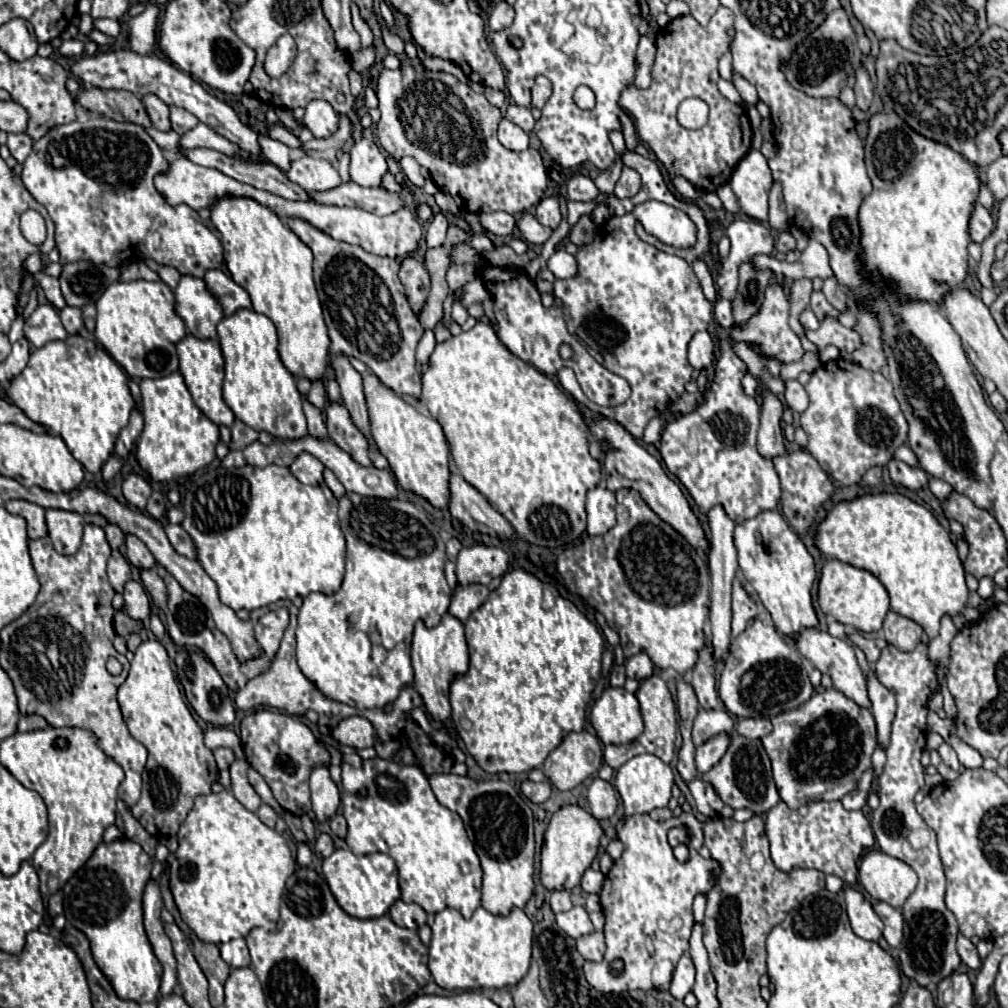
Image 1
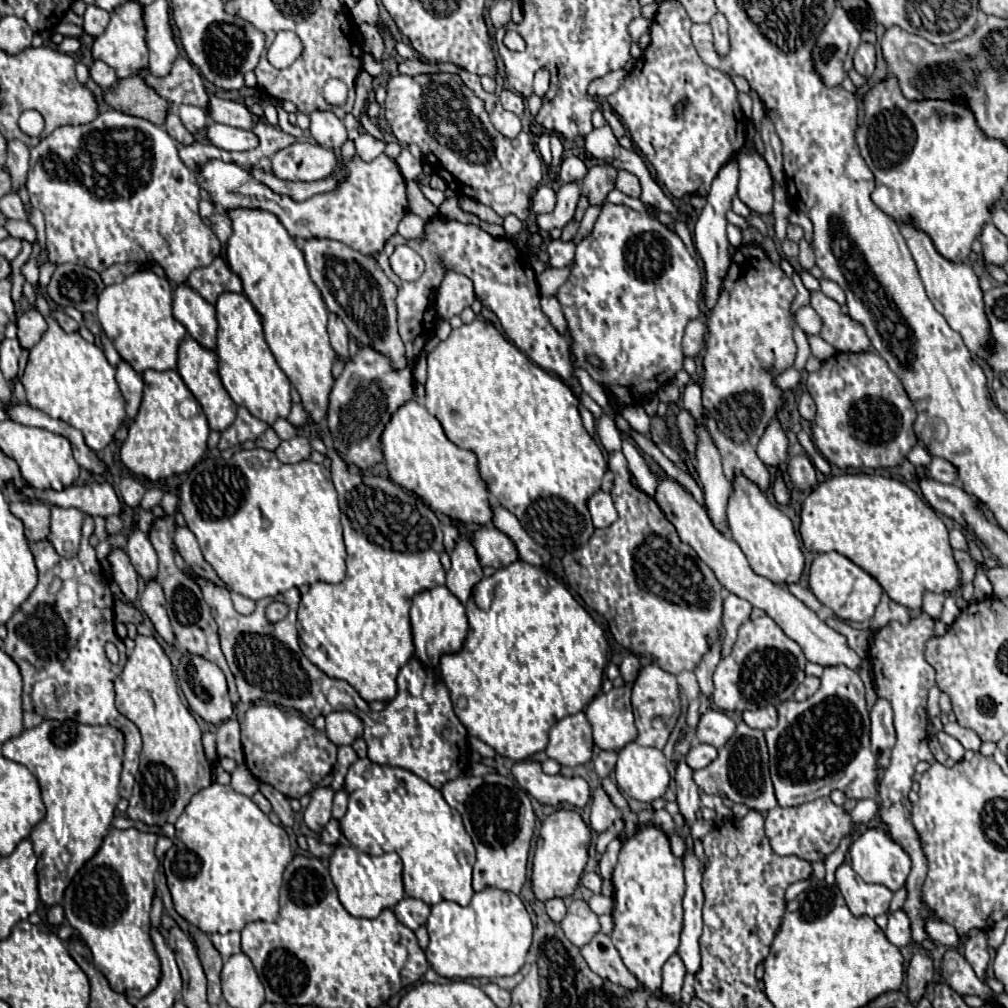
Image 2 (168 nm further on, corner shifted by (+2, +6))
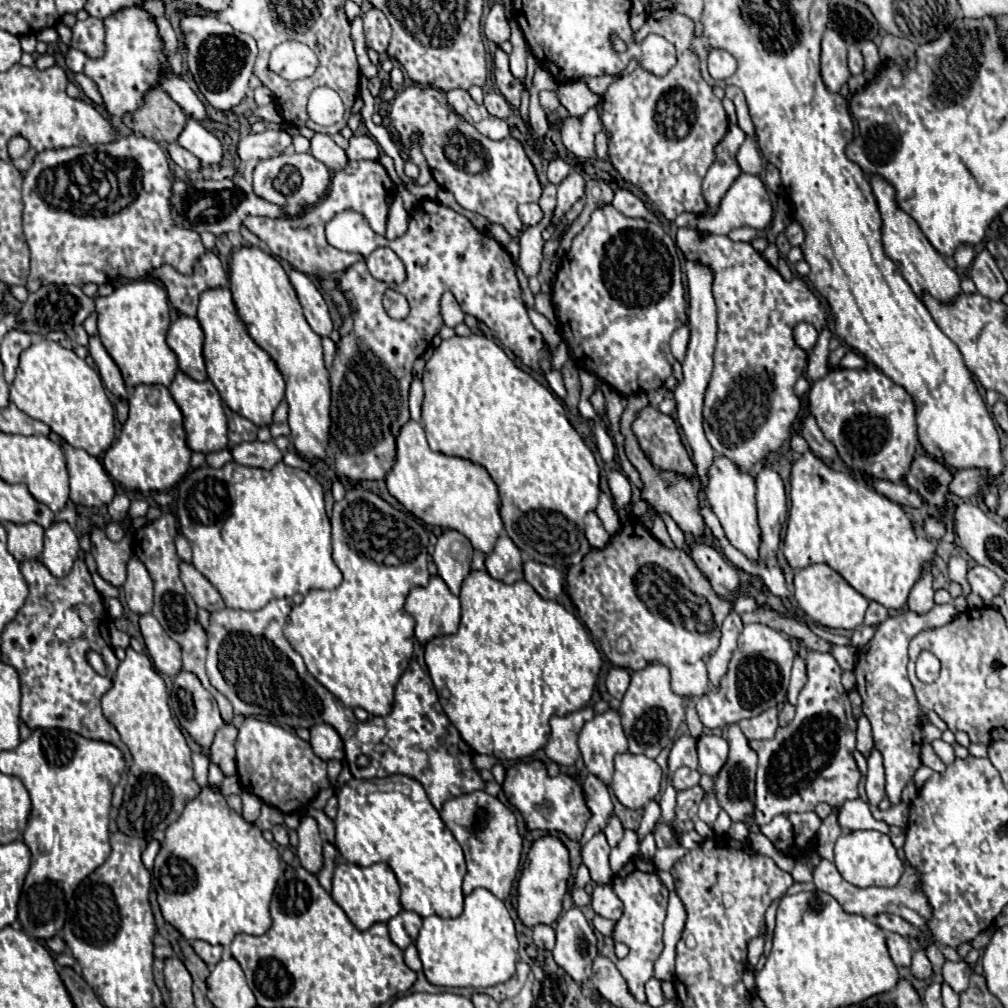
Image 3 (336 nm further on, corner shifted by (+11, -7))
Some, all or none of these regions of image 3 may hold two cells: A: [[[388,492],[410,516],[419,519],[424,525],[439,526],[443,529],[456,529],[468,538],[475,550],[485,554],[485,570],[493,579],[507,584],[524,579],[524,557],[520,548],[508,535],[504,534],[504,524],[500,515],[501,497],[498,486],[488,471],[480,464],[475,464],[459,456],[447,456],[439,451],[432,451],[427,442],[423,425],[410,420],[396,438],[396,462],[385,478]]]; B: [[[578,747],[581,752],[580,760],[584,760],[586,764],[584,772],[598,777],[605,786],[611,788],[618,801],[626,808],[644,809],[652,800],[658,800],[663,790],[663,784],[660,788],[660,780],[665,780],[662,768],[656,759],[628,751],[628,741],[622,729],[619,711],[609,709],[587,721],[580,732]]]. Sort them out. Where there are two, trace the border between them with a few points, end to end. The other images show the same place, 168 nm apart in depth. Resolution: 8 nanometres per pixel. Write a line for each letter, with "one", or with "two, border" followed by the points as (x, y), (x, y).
A: two, border (503, 534), (498, 537), (491, 552), (485, 555)
B: two, border (627, 751), (620, 752), (614, 757), (609, 786)

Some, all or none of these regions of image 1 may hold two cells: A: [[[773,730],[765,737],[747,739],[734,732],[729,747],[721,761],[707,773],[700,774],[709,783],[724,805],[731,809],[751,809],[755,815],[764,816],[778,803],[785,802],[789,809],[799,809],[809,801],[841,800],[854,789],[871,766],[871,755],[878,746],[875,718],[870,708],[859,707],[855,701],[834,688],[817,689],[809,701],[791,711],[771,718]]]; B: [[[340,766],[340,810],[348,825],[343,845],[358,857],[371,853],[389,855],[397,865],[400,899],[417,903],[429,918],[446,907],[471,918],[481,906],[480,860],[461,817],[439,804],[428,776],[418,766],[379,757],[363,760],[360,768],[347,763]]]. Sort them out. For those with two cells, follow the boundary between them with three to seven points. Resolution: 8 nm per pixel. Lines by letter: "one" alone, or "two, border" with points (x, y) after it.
A: two, border (760, 739), (771, 765), (772, 779), (776, 791), (782, 801)
B: one

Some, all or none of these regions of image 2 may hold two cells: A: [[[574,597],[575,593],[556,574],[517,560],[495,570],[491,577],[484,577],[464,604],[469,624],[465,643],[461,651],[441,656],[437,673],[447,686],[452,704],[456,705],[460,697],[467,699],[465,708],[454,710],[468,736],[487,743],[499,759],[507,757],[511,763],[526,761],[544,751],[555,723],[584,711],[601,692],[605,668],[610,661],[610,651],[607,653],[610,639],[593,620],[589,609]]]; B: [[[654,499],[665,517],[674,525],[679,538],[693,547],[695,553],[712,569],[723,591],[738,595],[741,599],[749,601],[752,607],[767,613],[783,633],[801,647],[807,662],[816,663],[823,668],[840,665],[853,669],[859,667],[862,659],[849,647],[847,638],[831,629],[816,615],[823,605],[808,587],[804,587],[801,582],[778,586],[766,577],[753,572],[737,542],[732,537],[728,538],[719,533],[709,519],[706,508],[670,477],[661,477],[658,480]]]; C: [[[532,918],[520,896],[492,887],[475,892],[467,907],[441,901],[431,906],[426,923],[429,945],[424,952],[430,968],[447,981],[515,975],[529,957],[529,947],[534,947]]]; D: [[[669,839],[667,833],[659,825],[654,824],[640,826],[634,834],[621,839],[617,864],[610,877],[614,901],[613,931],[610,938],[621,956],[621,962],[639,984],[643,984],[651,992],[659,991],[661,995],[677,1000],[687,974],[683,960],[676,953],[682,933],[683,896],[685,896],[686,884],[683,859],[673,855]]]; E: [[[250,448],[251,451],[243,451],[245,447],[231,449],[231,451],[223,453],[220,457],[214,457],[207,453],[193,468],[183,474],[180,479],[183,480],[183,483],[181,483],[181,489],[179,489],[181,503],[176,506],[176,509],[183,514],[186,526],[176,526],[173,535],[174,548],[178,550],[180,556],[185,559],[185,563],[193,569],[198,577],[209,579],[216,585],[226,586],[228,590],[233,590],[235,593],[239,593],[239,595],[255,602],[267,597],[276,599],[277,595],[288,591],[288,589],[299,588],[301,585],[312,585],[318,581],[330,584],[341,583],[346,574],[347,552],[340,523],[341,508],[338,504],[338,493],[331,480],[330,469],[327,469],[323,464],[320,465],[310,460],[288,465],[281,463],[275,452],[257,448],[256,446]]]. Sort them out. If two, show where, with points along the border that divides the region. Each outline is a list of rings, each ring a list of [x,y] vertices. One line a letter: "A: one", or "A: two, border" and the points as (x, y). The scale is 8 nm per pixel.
A: one
B: two, border (786, 585), (790, 592), (816, 613)
C: one
D: two, border (675, 951), (662, 967), (659, 990)
E: two, border (185, 526), (196, 538), (204, 560), (214, 570), (218, 579), (224, 585)

